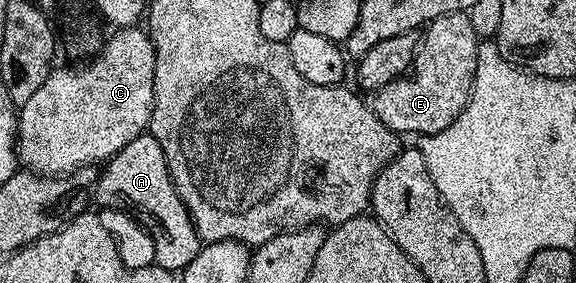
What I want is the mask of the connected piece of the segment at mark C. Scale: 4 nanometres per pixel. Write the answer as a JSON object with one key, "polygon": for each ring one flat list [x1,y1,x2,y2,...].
{"polygon":[[133,26,122,28,111,33,113,36,103,41,102,47,95,56,87,61,85,68,80,68,75,72,72,68,53,67,52,73,38,86,31,98,26,98,26,102,18,108,18,160,29,172,35,172,45,178,60,178,65,174,80,171,81,168,99,165,107,162,112,156,126,146,126,142,134,142,134,138,145,135,148,132,148,123,152,113,152,103,154,102,154,46,152,39,148,37,147,31,143,27]]}

